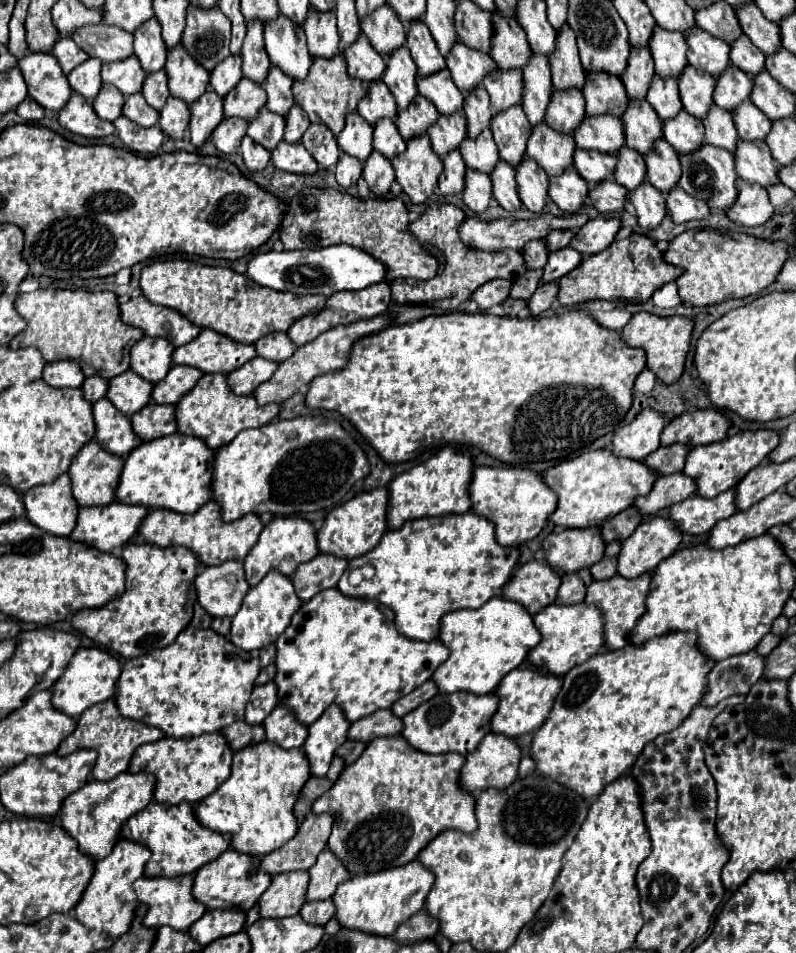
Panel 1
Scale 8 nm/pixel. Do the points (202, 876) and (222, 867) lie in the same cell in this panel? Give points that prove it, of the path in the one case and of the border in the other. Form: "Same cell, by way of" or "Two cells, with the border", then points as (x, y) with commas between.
Same cell, by way of (212, 871)

